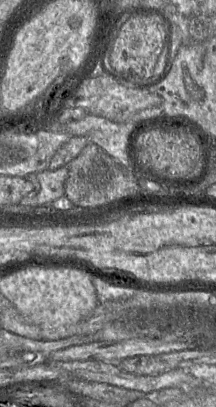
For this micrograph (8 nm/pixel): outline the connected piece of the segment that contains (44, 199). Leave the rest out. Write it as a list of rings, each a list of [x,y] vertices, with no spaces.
[[[67,166],[57,170],[46,169],[38,173],[31,173],[25,178],[33,184],[34,190],[23,197],[19,204],[26,207],[50,205],[65,195],[68,169]]]

